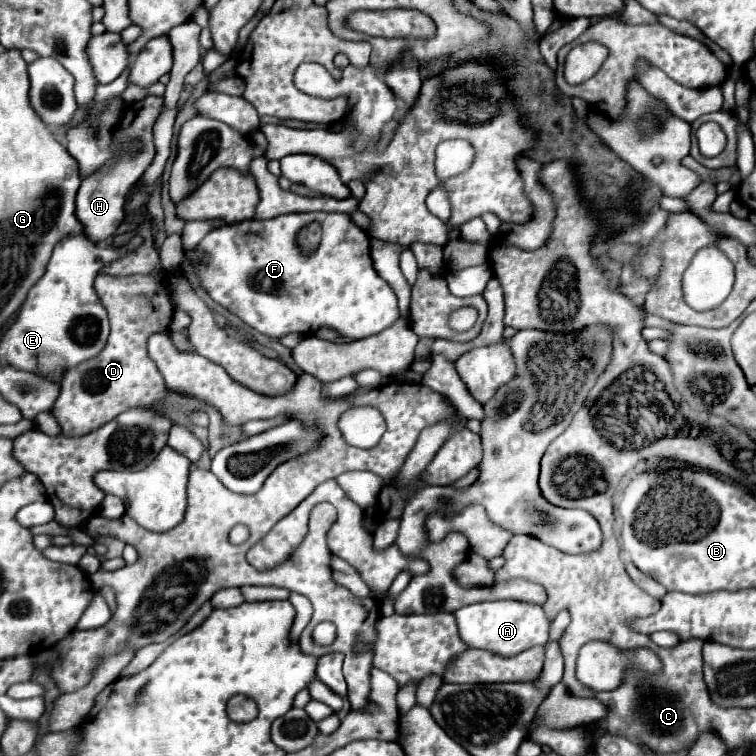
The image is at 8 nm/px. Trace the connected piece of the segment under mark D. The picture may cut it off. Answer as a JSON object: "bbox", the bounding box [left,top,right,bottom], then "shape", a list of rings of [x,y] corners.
{"bbox":[53,277,193,435],"shape":[[[95,277],[95,291],[101,299],[101,305],[109,313],[111,333],[105,349],[67,369],[61,379],[61,395],[53,405],[53,417],[63,429],[63,435],[85,435],[115,419],[129,407],[153,407],[155,401],[163,400],[167,395],[165,381],[157,371],[155,363],[147,355],[147,339],[157,332],[167,333],[173,343],[183,351],[193,351],[191,343],[181,331],[170,328],[173,303],[169,301],[169,291],[165,283],[157,277]]]}

